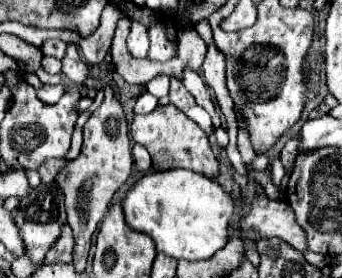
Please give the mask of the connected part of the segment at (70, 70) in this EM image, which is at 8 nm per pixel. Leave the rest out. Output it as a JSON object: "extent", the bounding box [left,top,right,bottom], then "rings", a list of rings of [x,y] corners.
{"extent":[63,45,89,83],"rings":[[[67,45],[67,55],[63,59],[63,75],[73,83],[83,83],[87,79],[89,65],[79,57],[75,45]]]}

